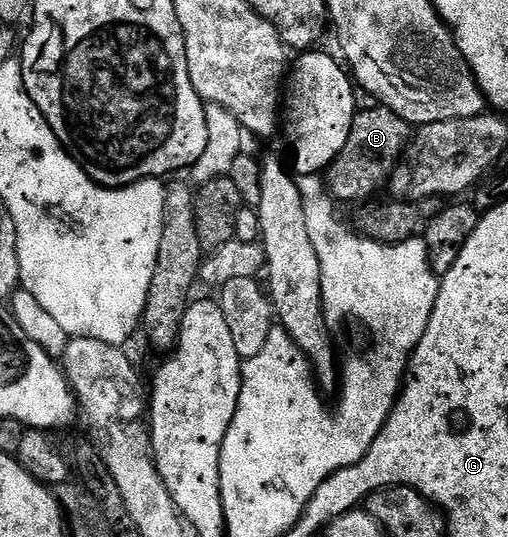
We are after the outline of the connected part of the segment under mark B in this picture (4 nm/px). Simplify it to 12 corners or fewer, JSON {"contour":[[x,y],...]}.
{"contour":[[382,107],[356,112],[325,170],[336,202],[390,182],[412,126]]}

